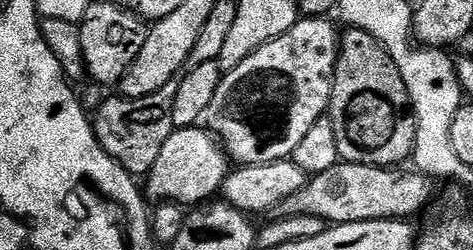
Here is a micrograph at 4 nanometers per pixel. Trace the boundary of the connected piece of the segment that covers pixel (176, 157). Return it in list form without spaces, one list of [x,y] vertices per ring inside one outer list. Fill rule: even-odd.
[[[199,125],[181,127],[171,132],[169,141],[165,141],[161,154],[157,156],[157,161],[153,161],[153,169],[145,176],[145,191],[155,201],[203,205],[220,194],[228,170],[229,156],[222,143],[210,131]]]

